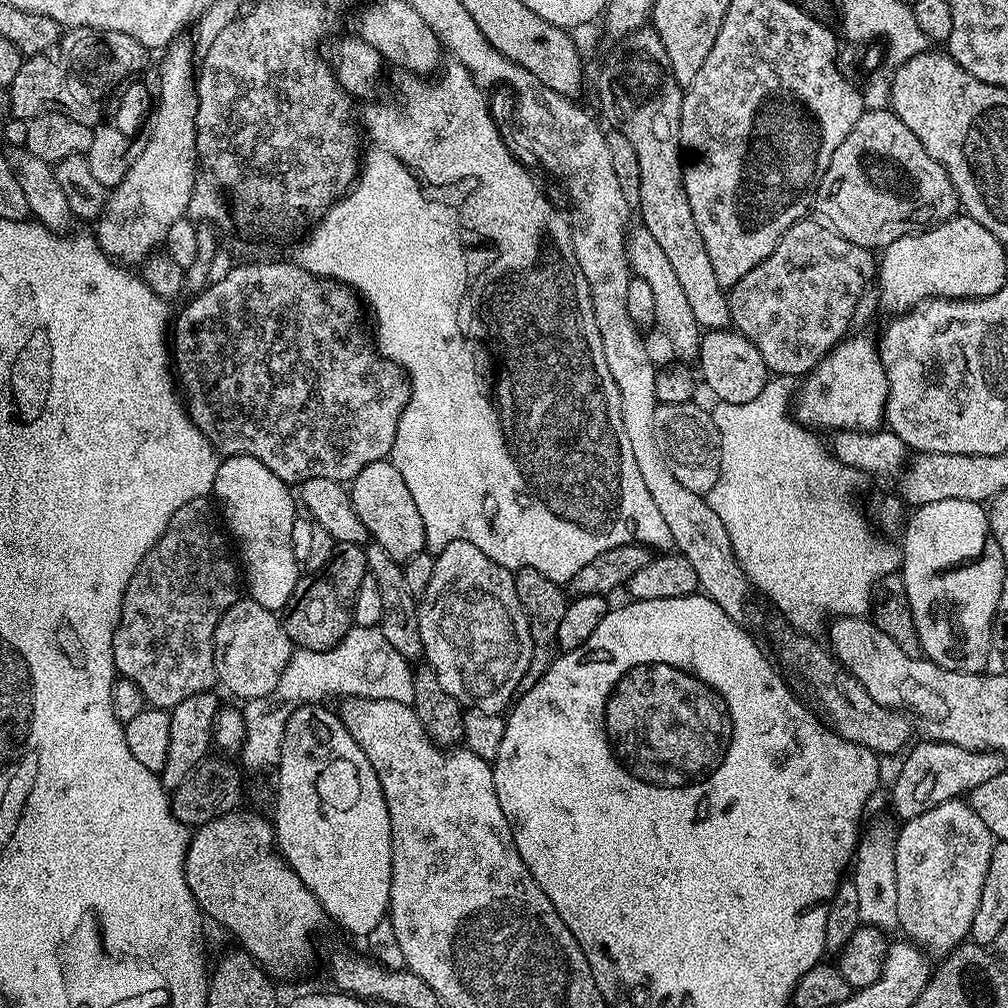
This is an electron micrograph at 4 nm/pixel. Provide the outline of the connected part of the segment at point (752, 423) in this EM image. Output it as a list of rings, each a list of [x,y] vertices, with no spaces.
[[[773,375],[758,398],[737,404],[717,403],[711,409],[720,431],[720,477],[706,493],[706,499],[710,510],[722,518],[722,526],[730,534],[732,549],[748,575],[749,585],[769,596],[776,603],[775,611],[793,628],[816,634],[820,623],[822,628],[829,617],[867,617],[876,583],[901,567],[902,552],[897,545],[895,548],[887,544],[884,541],[887,539],[874,531],[870,520],[868,525],[867,518],[852,501],[858,479],[856,469],[832,455],[815,431],[793,419],[789,397],[787,400],[784,396],[771,396],[771,392],[792,394],[797,388],[793,377]]]

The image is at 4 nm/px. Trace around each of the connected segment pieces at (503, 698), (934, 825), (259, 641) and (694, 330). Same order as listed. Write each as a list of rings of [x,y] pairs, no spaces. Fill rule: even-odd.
[[[450,540],[434,559],[430,586],[419,597],[418,634],[422,634],[423,659],[438,674],[438,682],[465,709],[503,713],[513,703],[524,672],[532,661],[532,639],[522,602],[518,598],[516,577],[498,562],[486,558],[474,542]]]
[[[963,799],[947,800],[944,804],[918,814],[918,818],[905,820],[894,836],[894,870],[898,890],[899,931],[914,944],[923,946],[929,953],[947,954],[969,939],[974,910],[978,910],[978,898],[982,898],[982,886],[986,882],[986,870],[990,866],[990,854],[994,837],[992,831],[978,818],[976,811]]]
[[[238,598],[215,628],[215,668],[219,685],[241,700],[264,697],[278,684],[294,651],[283,621],[250,598]]]
[[[636,226],[626,237],[626,251],[631,275],[645,280],[650,286],[651,293],[654,294],[655,323],[660,324],[661,330],[668,335],[668,340],[672,343],[673,350],[680,355],[677,357],[681,361],[695,361],[700,355],[702,329],[690,310],[690,302],[686,302],[686,293],[678,282],[678,274],[674,274],[674,266],[670,266],[662,246],[654,242],[654,234],[650,234],[650,230]]]

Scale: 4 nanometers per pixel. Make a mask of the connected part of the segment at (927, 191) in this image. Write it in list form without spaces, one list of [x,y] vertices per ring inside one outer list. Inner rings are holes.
[[[869,107],[862,118],[854,122],[854,130],[850,130],[842,146],[834,150],[834,158],[830,158],[830,166],[826,166],[826,174],[820,179],[814,197],[815,211],[821,212],[819,215],[829,228],[842,238],[869,250],[886,249],[890,242],[923,232],[934,224],[943,224],[958,212],[956,191],[940,161],[930,158],[922,142],[914,138],[896,113],[884,108]]]

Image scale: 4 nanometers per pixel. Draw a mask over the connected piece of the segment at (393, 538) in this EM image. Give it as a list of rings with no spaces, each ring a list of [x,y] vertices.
[[[391,459],[370,462],[350,481],[350,495],[358,518],[362,518],[362,526],[366,526],[369,537],[382,546],[390,558],[403,562],[425,551],[422,516],[418,514],[418,506],[414,506],[414,498],[406,487],[406,478],[398,474]]]

